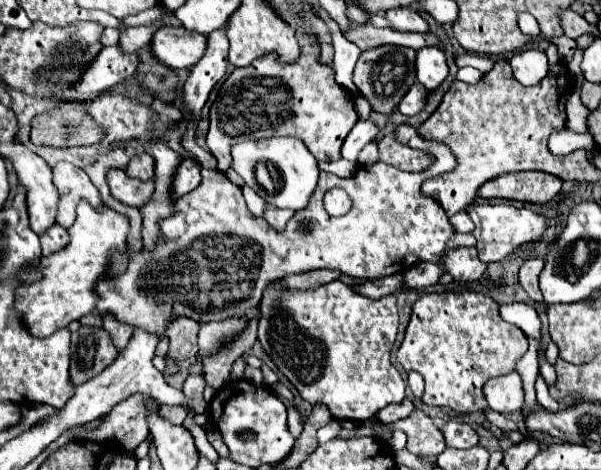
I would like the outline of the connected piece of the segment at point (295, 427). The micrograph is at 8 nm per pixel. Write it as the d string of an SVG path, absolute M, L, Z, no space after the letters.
M287 406L287 410L289 410L289 432L293 438L299 438L301 430L303 430L303 424L299 420L299 410L293 406Z

